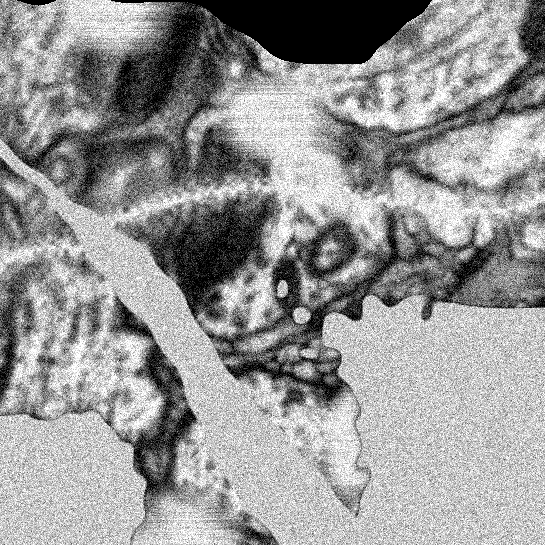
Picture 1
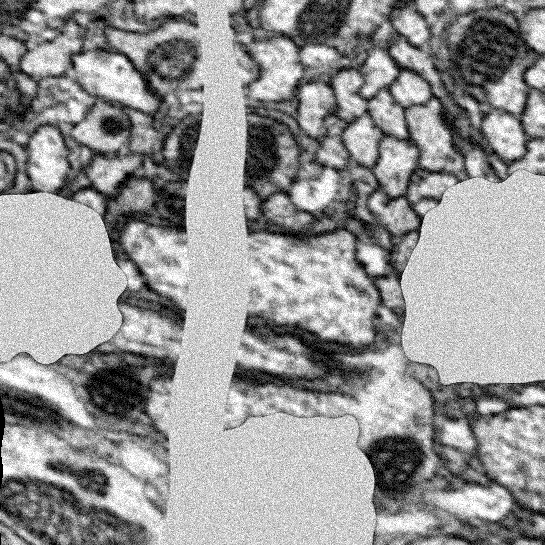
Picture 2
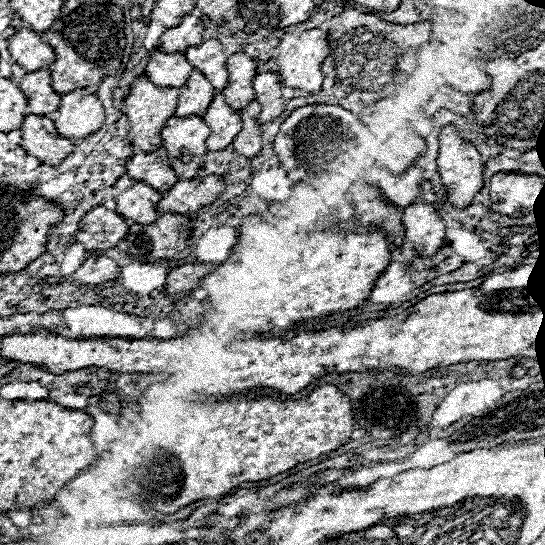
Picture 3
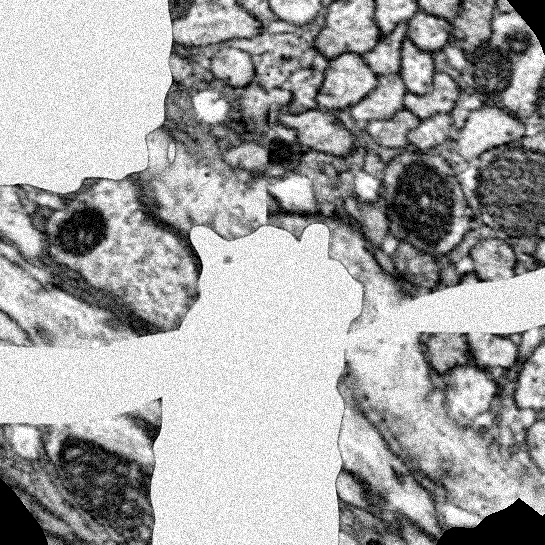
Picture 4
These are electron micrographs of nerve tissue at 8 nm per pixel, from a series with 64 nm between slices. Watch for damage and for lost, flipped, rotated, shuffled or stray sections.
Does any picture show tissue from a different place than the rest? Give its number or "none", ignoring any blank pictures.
1

